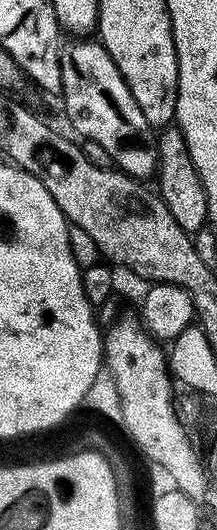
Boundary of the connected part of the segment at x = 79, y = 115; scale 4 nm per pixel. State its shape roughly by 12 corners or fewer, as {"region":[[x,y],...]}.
{"region":[[99,40],[60,50],[64,113],[121,173],[151,178],[154,130]]}

